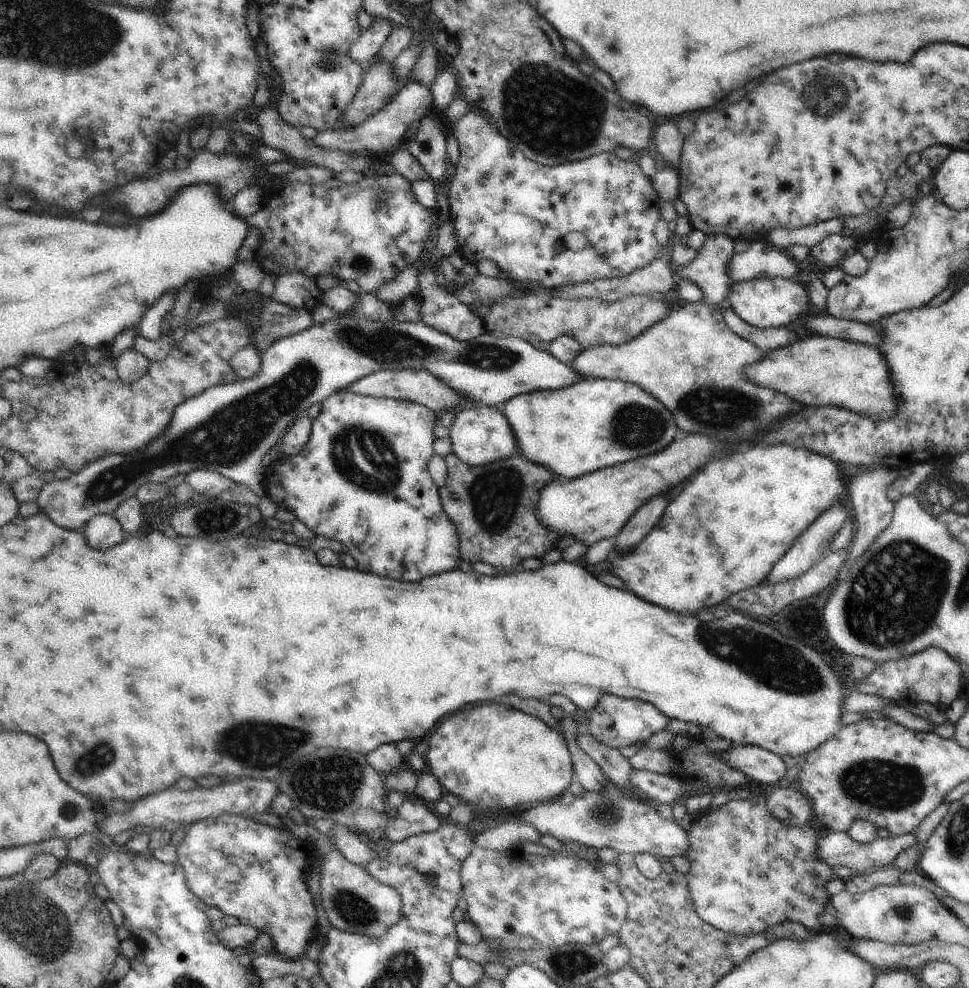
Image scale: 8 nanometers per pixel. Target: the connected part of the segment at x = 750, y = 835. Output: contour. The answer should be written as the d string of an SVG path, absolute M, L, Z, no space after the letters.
M760 793L746 800L732 800L716 812L705 810L695 815L696 822L687 832L690 847L686 854L691 863L686 876L694 909L707 924L734 935L756 935L785 921L795 921L812 933L825 930L818 916L830 901L826 884L835 874L830 865L817 858L820 837L810 823L802 827L781 824L766 809L766 800L766 795Z

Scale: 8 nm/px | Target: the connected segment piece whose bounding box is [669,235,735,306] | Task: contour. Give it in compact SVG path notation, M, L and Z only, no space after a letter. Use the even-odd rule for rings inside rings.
M707 236L698 256L681 268L671 261L669 268L679 277L687 277L692 280L705 294L702 303L716 306L729 294L733 286L733 279L729 272L729 265L734 252L735 242L728 236Z

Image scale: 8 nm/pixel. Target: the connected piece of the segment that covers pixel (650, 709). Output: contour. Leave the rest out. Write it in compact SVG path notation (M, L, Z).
M602 696L598 705L587 714L590 723L585 726L585 731L591 733L599 742L615 749L644 743L653 734L664 730L670 722L670 718L660 714L658 708L654 708L652 704L646 704L642 700L624 700L618 696Z

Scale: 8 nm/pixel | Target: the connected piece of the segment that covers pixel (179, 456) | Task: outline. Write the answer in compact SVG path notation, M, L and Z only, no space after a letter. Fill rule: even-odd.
M354 312L338 313L331 320L326 320L322 324L313 324L307 330L301 331L296 335L291 335L290 337L283 337L276 340L271 346L264 352L262 352L261 359L263 364L261 366L260 373L252 379L238 380L233 384L226 385L215 385L205 392L202 392L196 397L191 397L186 400L173 415L173 420L169 423L169 428L164 432L157 440L154 440L151 444L148 444L145 448L139 449L137 452L131 454L110 454L109 456L103 457L101 460L95 461L88 467L85 467L81 472L74 473L67 480L55 480L51 477L47 479L45 486L42 488L38 499L35 501L39 507L40 512L45 513L57 526L67 530L82 530L84 526L92 519L94 516L99 516L100 514L110 514L118 509L118 506L134 497L137 491L147 483L164 483L167 482L172 476L177 474L188 474L190 472L201 469L202 471L215 471L216 473L222 474L224 477L231 479L236 482L236 484L244 484L248 486L256 496L262 498L267 496L267 484L265 482L265 470L266 468L262 465L262 459L265 454L272 452L285 434L285 431L300 417L307 417L308 410L317 403L324 403L331 395L338 393L339 391L345 391L354 382L365 378L371 373L380 370L395 370L395 369L426 369L430 373L433 373L439 380L442 380L447 387L454 388L455 391L459 392L459 395L464 395L466 401L471 400L471 405L496 408L499 402L507 402L512 398L518 397L523 393L532 393L535 391L544 390L557 390L562 389L580 380L583 380L583 376L572 368L572 366L563 364L559 362L554 356L551 356L547 351L538 351L532 344L529 344L525 339L519 339L518 337L507 337L507 338L497 338L492 334L487 332L483 333L482 336L470 341L458 341L452 336L446 335L445 333L439 332L437 329L428 327L426 324L419 322L399 322L397 319L391 319L390 321L372 321L366 319L363 315L355 314Z

